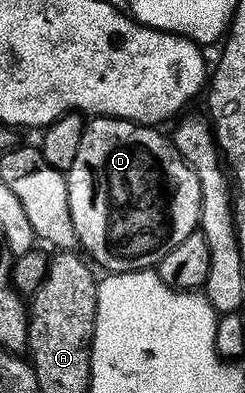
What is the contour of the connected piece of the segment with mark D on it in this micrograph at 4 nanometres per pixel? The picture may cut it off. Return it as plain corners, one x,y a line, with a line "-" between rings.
93,116
86,121
85,131
79,140
79,153
71,163
65,183
77,246
98,267
101,265
102,271
122,274
156,267
163,256
175,248
175,244
187,240
187,236
198,229
201,221
199,180
181,159
172,141
157,130
160,129
149,124
128,122
125,118

